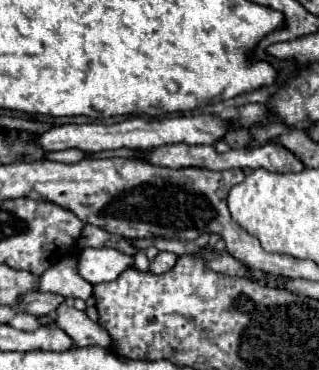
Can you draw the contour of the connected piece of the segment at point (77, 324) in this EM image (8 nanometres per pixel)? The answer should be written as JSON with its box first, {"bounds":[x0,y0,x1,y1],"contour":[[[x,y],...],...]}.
{"bounds":[55,301,109,347],"contour":[[[67,301],[61,303],[55,309],[55,325],[59,329],[63,329],[77,347],[91,347],[91,345],[99,345],[99,347],[109,347],[109,333],[105,333],[105,329],[101,329],[99,323],[91,321],[83,311],[77,311],[73,305],[69,305]]]}

